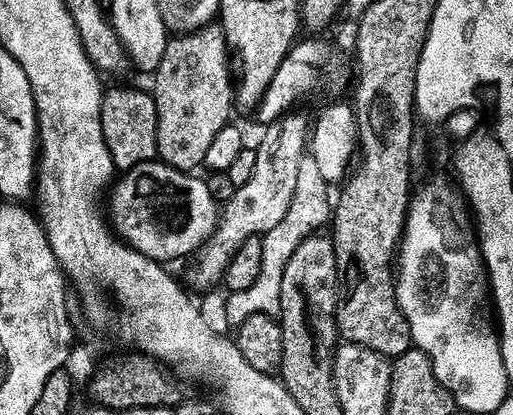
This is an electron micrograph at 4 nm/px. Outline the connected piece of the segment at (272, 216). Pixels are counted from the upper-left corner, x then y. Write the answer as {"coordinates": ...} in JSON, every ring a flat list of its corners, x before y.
{"coordinates":[[298,111,285,112,261,129,263,131,262,137,259,138,258,144,254,148,255,164,249,170,246,176,247,180,243,184,242,182,239,183,235,187,230,200,225,201,218,218,216,230,206,239,206,243,196,253,198,276,204,283,214,284,217,280,219,283,226,275,226,268,229,267,234,252,240,250,240,246,248,238,272,230,272,226,276,226,276,222,280,222,280,218,284,218,284,214,288,214,288,206,292,206,292,194,296,190,296,173,300,167,300,158,308,148,308,120,306,124,305,114]]}

